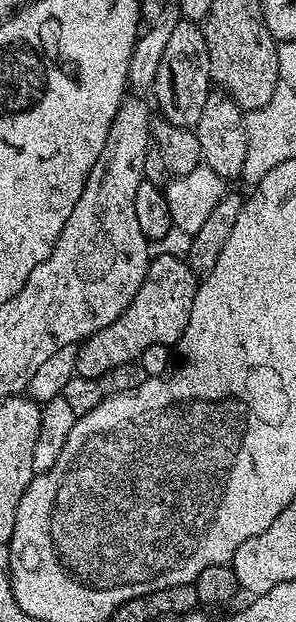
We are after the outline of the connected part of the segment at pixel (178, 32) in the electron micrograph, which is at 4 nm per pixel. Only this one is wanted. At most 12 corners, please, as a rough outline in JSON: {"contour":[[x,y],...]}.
{"contour":[[180,20],[153,87],[162,121],[193,128],[213,93],[200,23]]}

